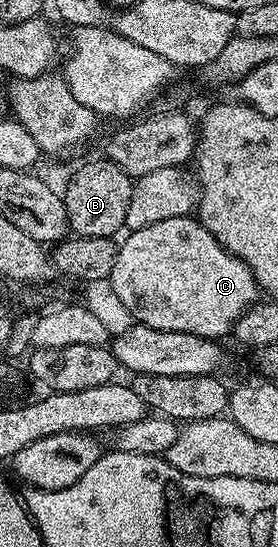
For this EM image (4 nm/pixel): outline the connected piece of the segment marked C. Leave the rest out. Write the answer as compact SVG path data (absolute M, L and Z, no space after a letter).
M182 215L181 217L169 217L169 221L157 221L157 225L145 225L145 229L137 229L130 232L126 236L128 239L124 243L118 244L115 252L115 260L113 261L113 269L109 286L115 294L115 299L132 315L135 323L144 323L153 329L165 329L169 333L193 333L197 337L205 337L206 339L222 340L222 335L230 336L232 334L235 322L251 308L254 303L260 302L261 288L257 280L253 277L253 273L249 269L249 265L245 265L245 261L241 261L233 253L229 253L217 241L217 237L213 237L209 233L209 229L205 229L205 225L199 222L198 218L191 215Z

